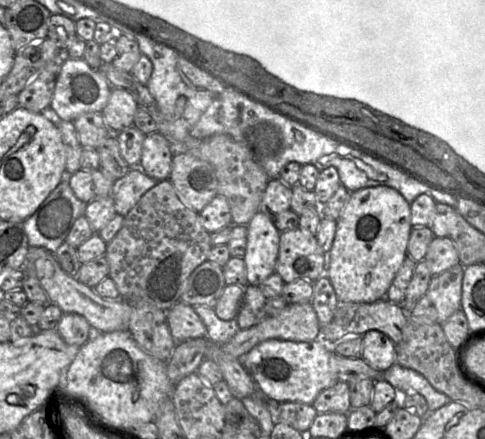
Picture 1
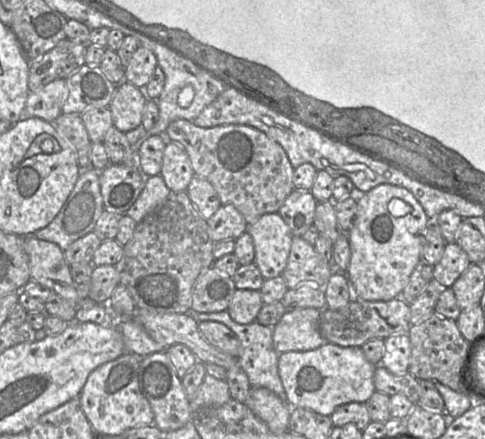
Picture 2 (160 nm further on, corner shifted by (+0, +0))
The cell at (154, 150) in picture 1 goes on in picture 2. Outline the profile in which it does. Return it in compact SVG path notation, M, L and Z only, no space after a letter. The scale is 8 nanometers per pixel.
M167 142L159 174L171 192L184 192L195 176L187 152L181 144Z

